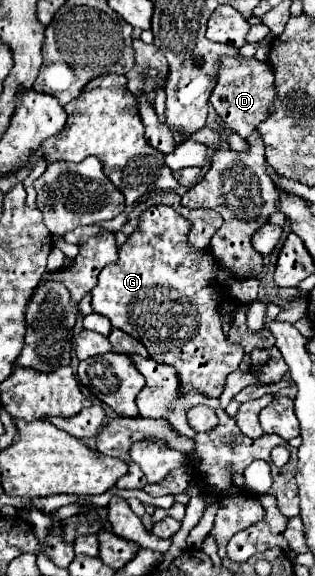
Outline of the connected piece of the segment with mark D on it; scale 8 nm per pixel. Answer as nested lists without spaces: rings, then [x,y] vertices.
[[[222,57],[222,65],[218,71],[218,83],[214,87],[214,93],[210,97],[210,103],[214,105],[216,113],[222,117],[222,121],[238,133],[242,139],[248,139],[256,125],[266,119],[266,113],[270,111],[270,105],[276,97],[274,93],[274,73],[266,61],[258,59],[246,59],[246,57]]]

